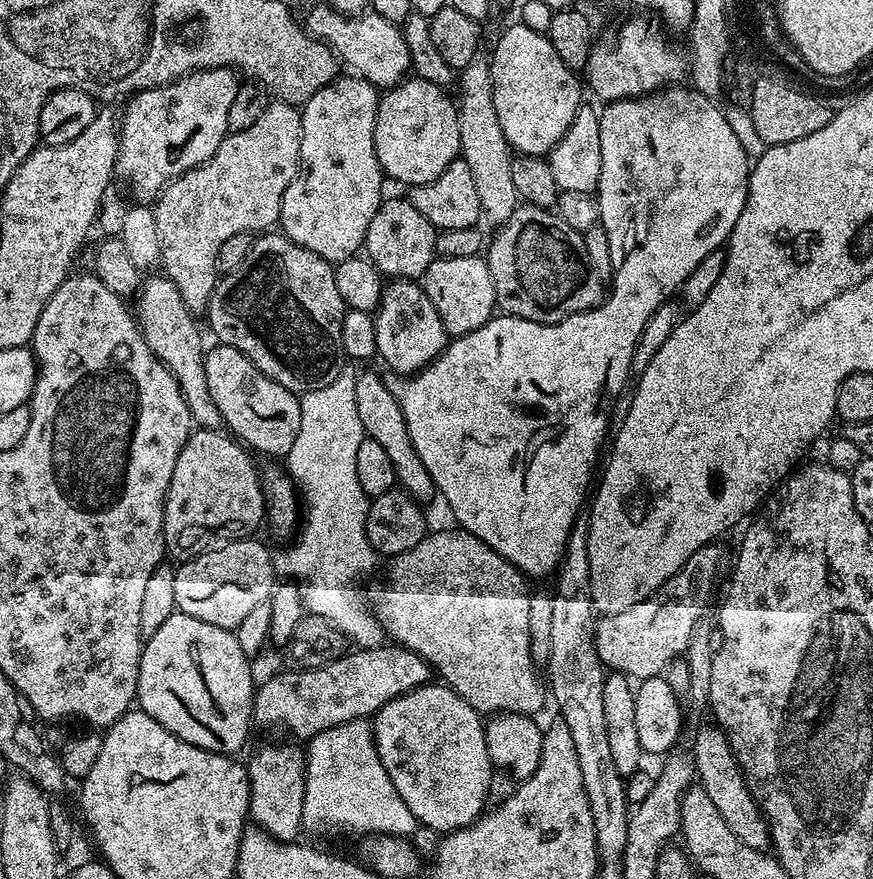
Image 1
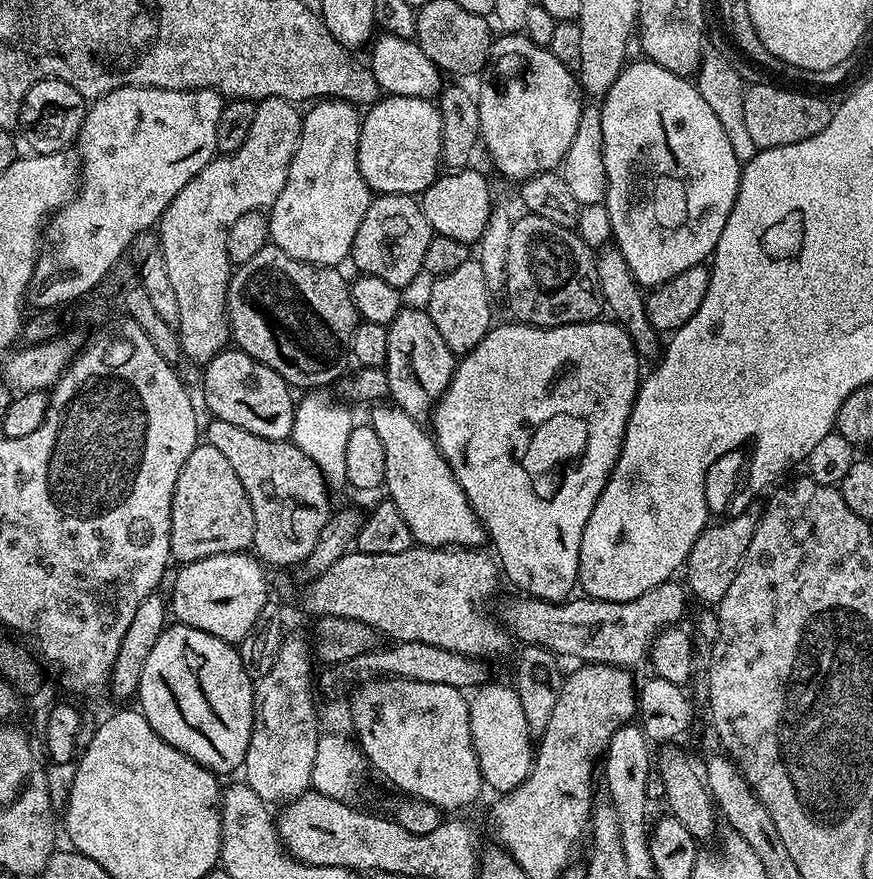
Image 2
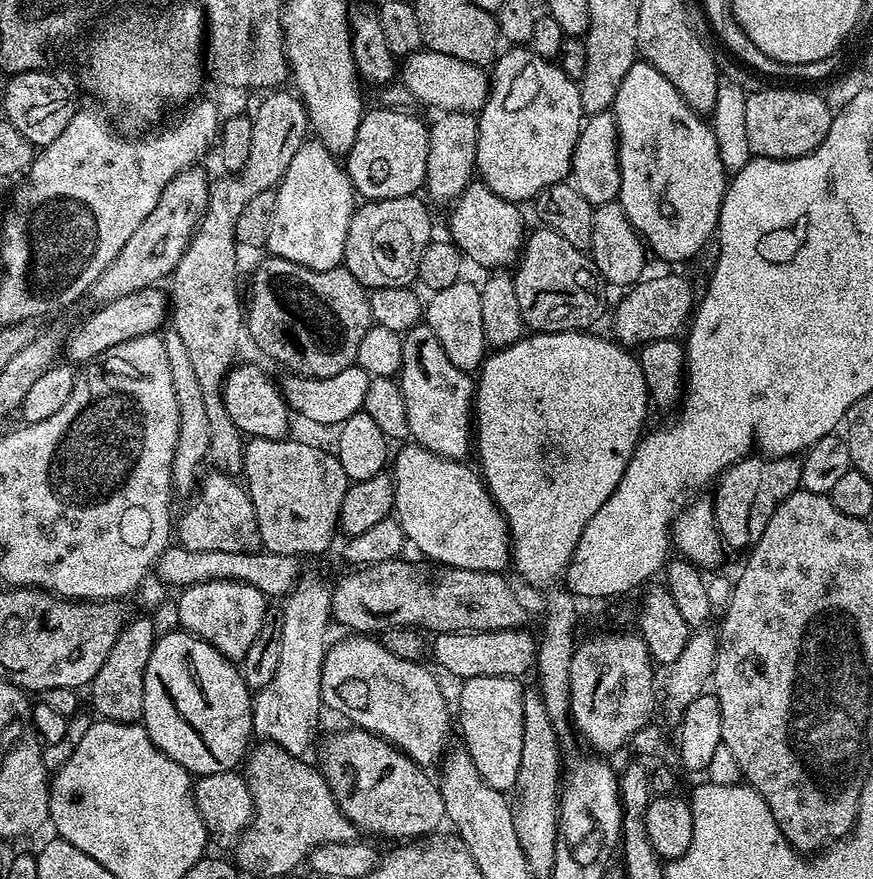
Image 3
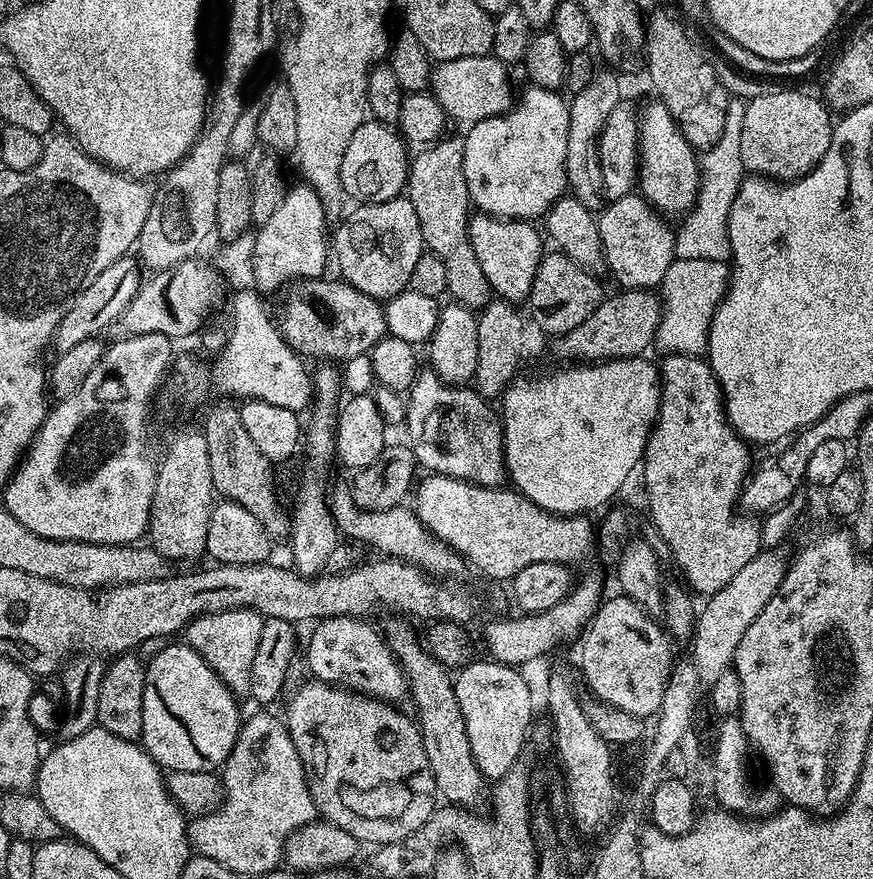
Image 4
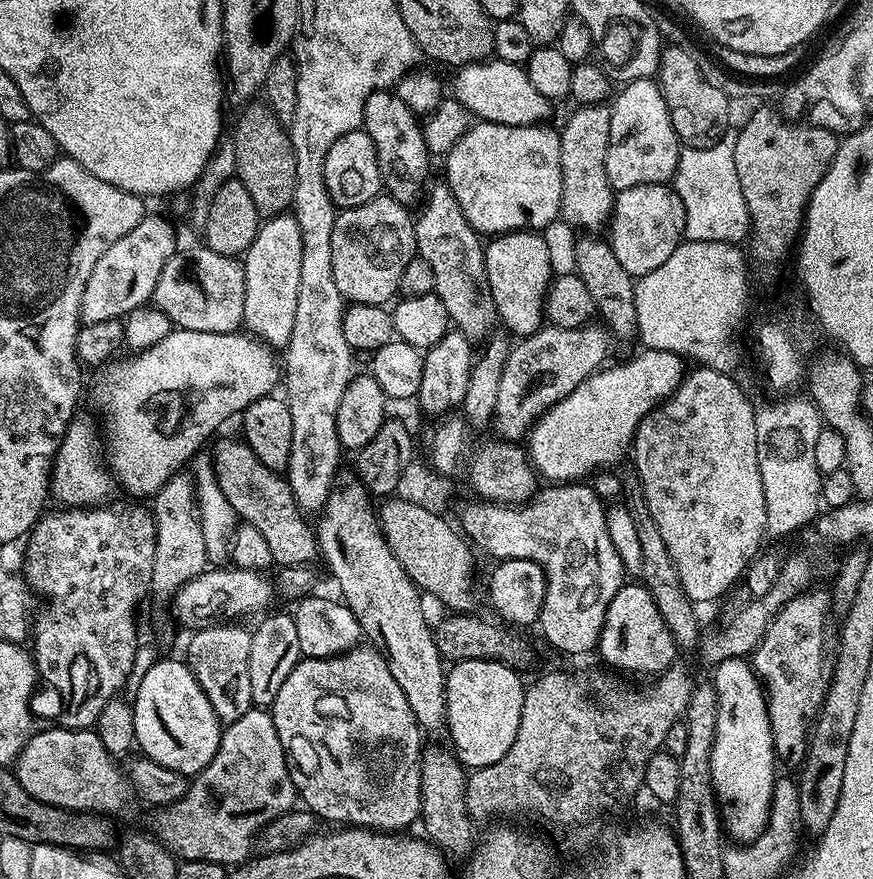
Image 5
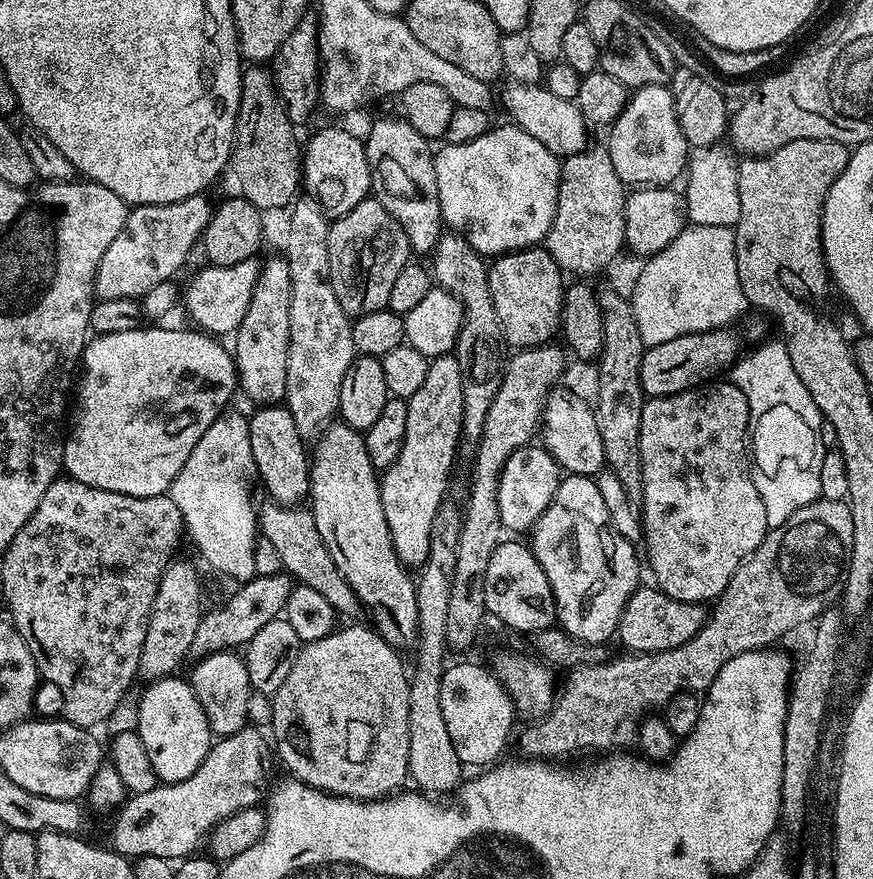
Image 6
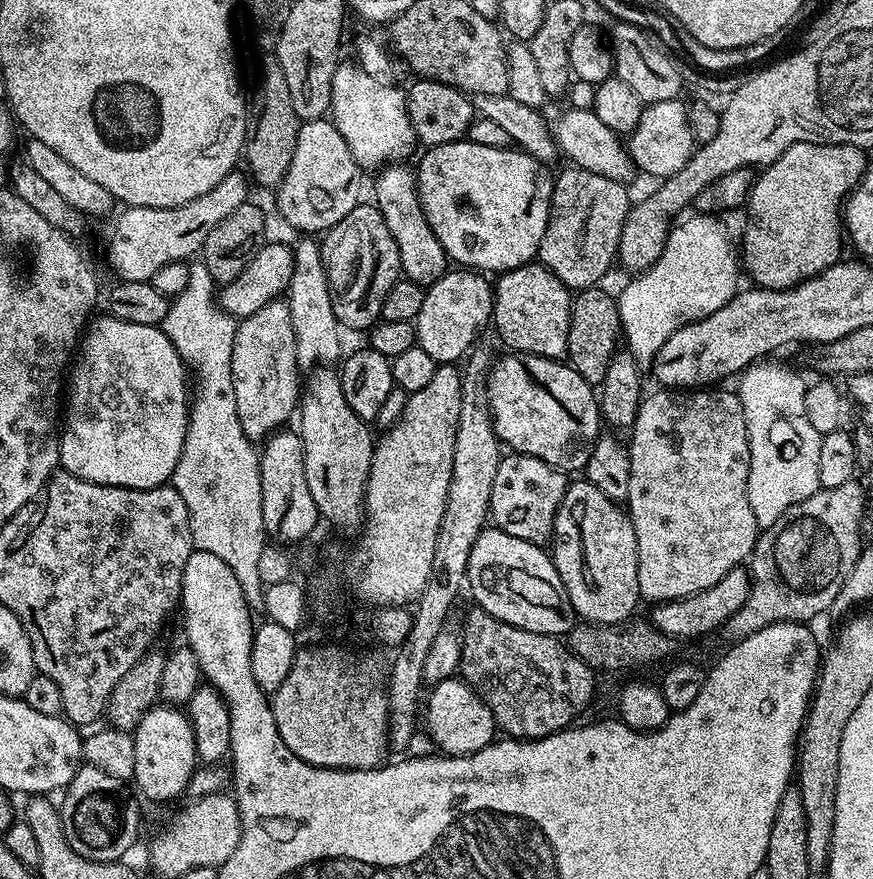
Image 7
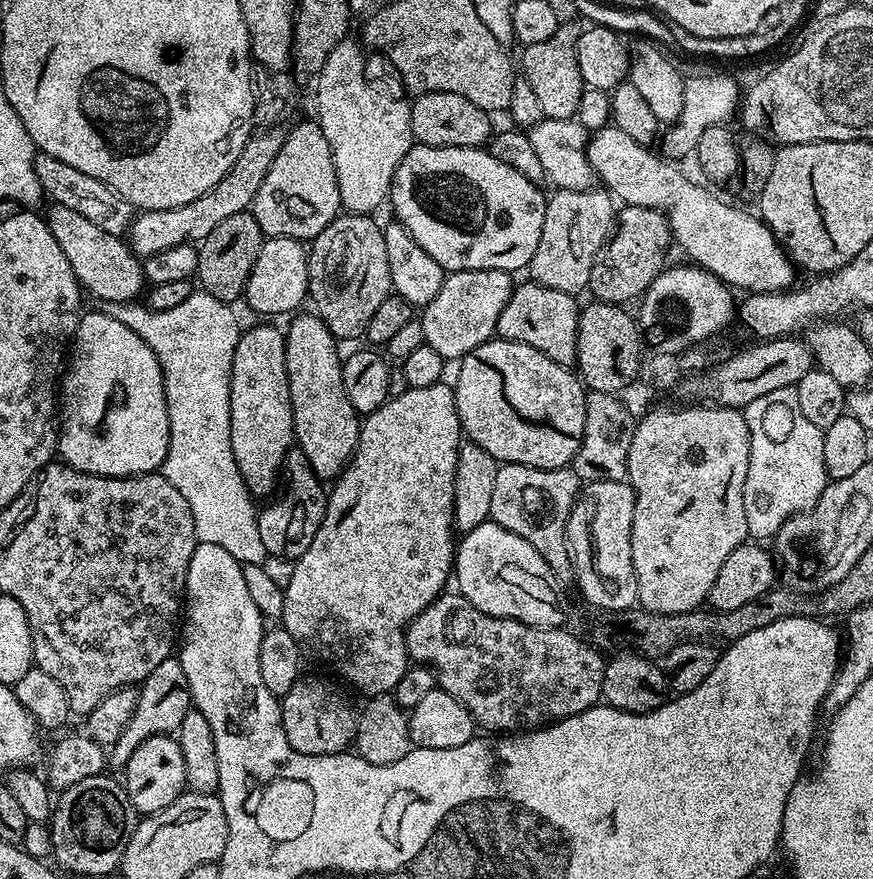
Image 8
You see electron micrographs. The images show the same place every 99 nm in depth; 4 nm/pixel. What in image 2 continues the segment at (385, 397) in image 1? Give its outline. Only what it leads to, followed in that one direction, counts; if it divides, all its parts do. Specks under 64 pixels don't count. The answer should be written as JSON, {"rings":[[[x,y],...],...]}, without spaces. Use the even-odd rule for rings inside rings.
{"rings":[[[391,402],[377,403],[372,410],[370,423],[374,434],[382,441],[386,457],[383,487],[388,488],[387,499],[402,510],[413,541],[420,546],[475,548],[483,545],[486,533],[482,522],[474,514],[462,486],[458,486],[429,429]]]}

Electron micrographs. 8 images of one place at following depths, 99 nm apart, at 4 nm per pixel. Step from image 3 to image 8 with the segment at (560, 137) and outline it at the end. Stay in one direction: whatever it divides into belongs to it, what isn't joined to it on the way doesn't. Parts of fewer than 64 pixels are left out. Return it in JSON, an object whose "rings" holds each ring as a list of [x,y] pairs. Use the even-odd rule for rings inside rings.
{"rings":[[[416,144],[413,146],[405,157],[402,158],[396,172],[392,178],[392,187],[390,193],[390,205],[396,211],[395,219],[404,227],[404,229],[412,235],[414,242],[418,242],[418,246],[422,246],[422,250],[426,250],[426,254],[430,254],[430,258],[434,258],[434,262],[438,262],[438,266],[442,266],[445,273],[449,272],[465,272],[466,270],[502,270],[503,272],[519,273],[518,270],[527,269],[528,263],[534,258],[534,250],[538,250],[538,238],[542,238],[542,222],[544,221],[544,205],[546,203],[545,193],[540,193],[542,190],[540,184],[530,182],[530,178],[522,178],[522,174],[518,174],[518,170],[510,170],[510,166],[506,166],[506,162],[498,162],[498,158],[494,158],[484,148],[435,148],[429,144]]]}

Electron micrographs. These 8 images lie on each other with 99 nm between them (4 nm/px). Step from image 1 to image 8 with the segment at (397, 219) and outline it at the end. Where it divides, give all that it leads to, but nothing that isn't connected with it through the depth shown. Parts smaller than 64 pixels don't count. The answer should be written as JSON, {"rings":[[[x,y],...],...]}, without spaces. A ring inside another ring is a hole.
{"rings":[[[340,214],[336,219],[331,220],[326,226],[326,230],[322,230],[311,241],[308,248],[308,294],[310,304],[313,304],[315,315],[319,316],[321,322],[331,330],[337,341],[352,340],[355,336],[358,338],[364,336],[366,326],[370,326],[370,318],[378,310],[378,306],[382,306],[382,302],[386,302],[388,296],[393,295],[392,283],[390,282],[390,262],[386,260],[386,242],[381,225],[372,221],[373,217],[368,214]]]}

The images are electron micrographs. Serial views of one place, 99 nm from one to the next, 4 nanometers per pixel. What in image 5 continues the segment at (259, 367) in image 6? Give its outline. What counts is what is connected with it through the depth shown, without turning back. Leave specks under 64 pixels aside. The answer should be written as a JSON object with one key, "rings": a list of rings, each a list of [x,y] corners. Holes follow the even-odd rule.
{"rings":[[[277,214],[265,219],[242,263],[246,274],[243,327],[269,348],[283,350],[294,330],[294,314],[298,314],[298,281],[302,271],[302,234],[295,215]]]}

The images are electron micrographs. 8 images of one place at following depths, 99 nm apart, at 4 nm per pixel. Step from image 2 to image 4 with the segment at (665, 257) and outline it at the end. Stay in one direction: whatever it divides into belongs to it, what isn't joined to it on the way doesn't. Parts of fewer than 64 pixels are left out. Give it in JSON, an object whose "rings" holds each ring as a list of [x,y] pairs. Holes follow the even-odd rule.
{"rings":[[[659,102],[648,104],[638,112],[640,121],[640,159],[638,161],[638,192],[661,214],[687,213],[696,200],[700,184],[697,149],[686,142],[674,122],[670,110]]]}

